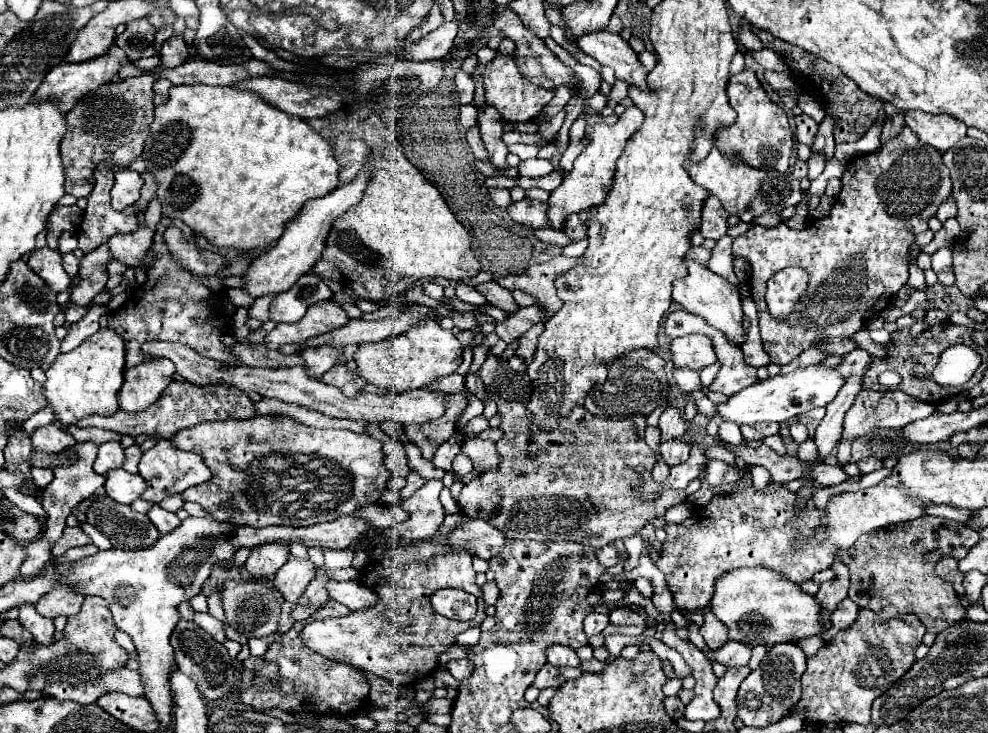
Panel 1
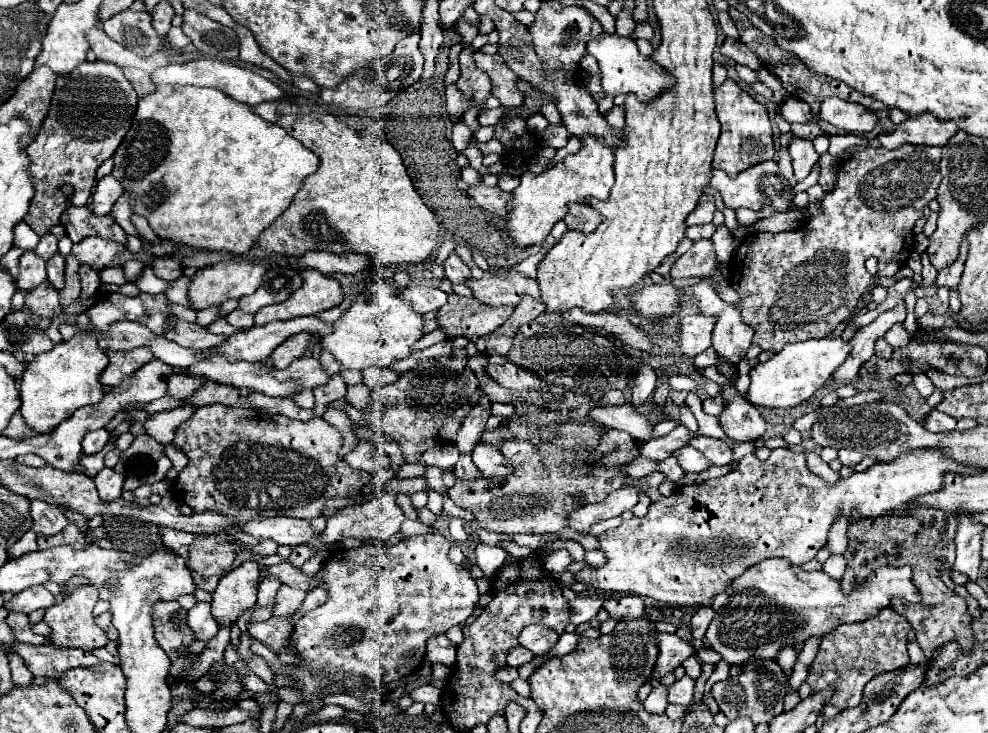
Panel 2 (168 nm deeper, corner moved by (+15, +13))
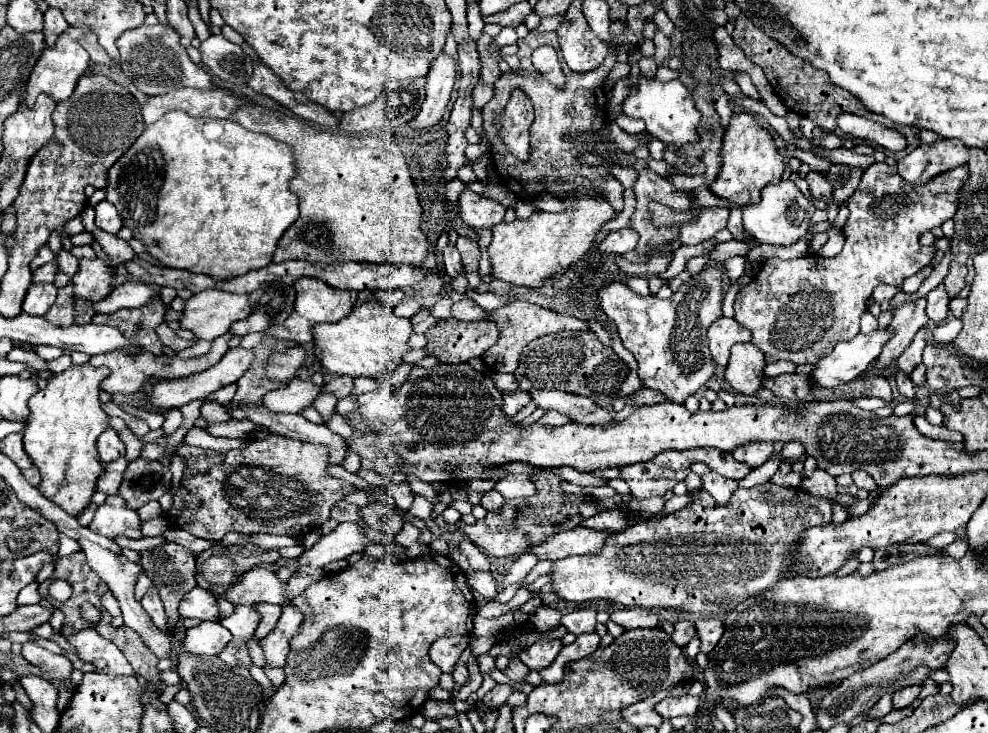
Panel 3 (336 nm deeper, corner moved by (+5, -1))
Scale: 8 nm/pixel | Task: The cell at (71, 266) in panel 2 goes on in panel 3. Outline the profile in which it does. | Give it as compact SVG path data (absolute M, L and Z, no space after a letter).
M72 285L58 289L58 299L44 315L44 319L56 327L70 327L74 323L74 295Z

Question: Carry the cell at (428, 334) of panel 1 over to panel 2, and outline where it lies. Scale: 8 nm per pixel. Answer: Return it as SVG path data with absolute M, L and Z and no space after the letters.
M358 295L320 345L338 359L342 369L362 371L368 367L390 367L394 361L410 357L414 343L424 335L424 317L408 301L392 295Z

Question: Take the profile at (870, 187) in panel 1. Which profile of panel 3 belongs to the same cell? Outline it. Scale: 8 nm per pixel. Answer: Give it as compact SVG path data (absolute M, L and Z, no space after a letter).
M886 163L870 165L858 189L846 201L850 217L844 225L844 249L832 259L808 255L800 259L768 259L752 283L738 291L734 319L752 331L752 343L760 347L766 363L792 361L796 365L816 363L836 343L860 333L860 315L874 287L886 283L902 287L902 281L930 265L936 247L922 247L918 237L932 227L952 219L958 209L958 193L968 181L968 165L946 171L926 185L906 183L896 167Z

